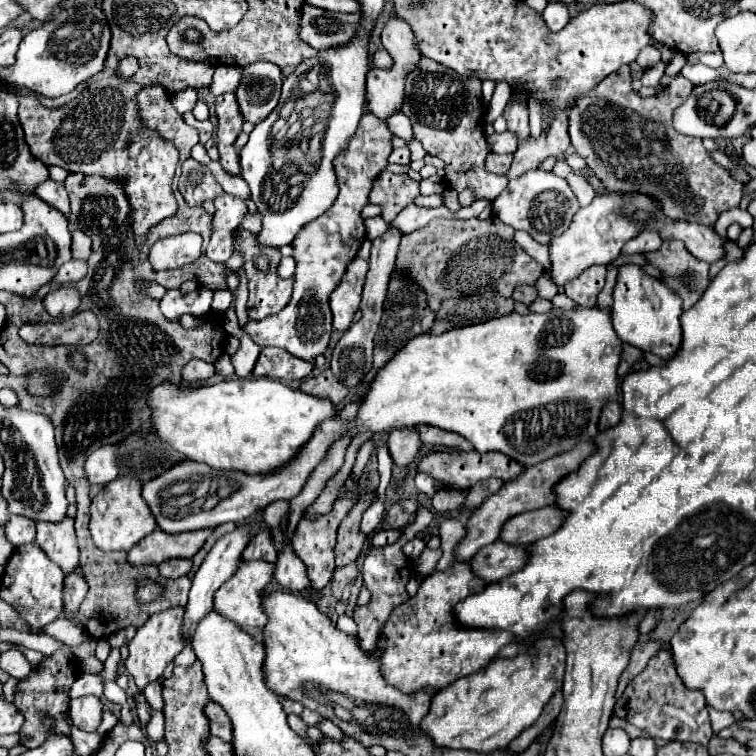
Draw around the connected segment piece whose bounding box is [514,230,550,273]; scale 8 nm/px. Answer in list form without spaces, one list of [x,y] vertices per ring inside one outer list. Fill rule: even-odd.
[[[519,230],[515,232],[514,240],[527,252],[531,257],[535,258],[539,263],[544,266],[547,273],[549,270],[549,247],[548,245],[536,242],[529,233]]]

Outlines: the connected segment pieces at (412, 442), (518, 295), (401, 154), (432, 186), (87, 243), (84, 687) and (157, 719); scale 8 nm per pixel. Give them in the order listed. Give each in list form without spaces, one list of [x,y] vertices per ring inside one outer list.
[[[403,428],[403,430],[393,430],[389,434],[389,440],[387,440],[387,448],[389,448],[389,454],[393,458],[393,462],[397,466],[407,466],[413,462],[417,450],[421,446],[421,440],[419,440],[419,434],[415,430],[409,430],[409,428]]]
[[[519,286],[517,292],[513,292],[513,300],[523,302],[523,304],[531,304],[537,298],[537,290],[533,286]]]
[[[395,148],[388,158],[389,164],[408,165],[409,164],[409,150],[405,148]]]
[[[430,176],[419,182],[420,194],[428,196],[431,194],[441,193],[445,188],[445,183],[440,176]]]
[[[73,230],[73,258],[87,258],[91,254],[91,240],[81,232]]]
[[[99,674],[79,676],[69,690],[69,698],[79,698],[85,694],[93,694],[93,696],[101,698],[103,696],[103,676],[99,676]]]
[[[153,712],[153,718],[151,718],[151,722],[147,724],[147,734],[149,734],[149,740],[151,740],[153,744],[157,744],[157,742],[163,740],[163,734],[165,734],[163,722],[165,722],[163,716],[157,716],[157,712]]]

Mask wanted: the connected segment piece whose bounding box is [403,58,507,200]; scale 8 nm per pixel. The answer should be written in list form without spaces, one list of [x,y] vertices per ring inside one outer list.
[[[423,58],[419,68],[409,74],[409,84],[405,90],[405,104],[403,112],[413,122],[413,134],[415,140],[419,140],[427,154],[439,156],[447,168],[445,168],[445,182],[449,188],[461,192],[463,188],[473,188],[477,198],[489,198],[495,200],[507,186],[507,180],[503,174],[493,174],[485,170],[485,156],[489,154],[485,132],[479,128],[479,116],[481,116],[481,80],[473,80],[473,76],[457,76],[457,72],[449,72],[449,68],[441,68],[431,58]]]

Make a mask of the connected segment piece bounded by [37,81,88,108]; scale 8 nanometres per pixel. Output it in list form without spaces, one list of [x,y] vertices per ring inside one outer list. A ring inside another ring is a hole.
[[[83,82],[82,84],[79,84],[72,92],[70,92],[69,94],[60,96],[58,98],[48,98],[45,97],[41,94],[37,94],[41,104],[43,104],[44,106],[48,107],[48,108],[59,108],[69,102],[71,102],[72,100],[74,100],[83,90],[85,90],[88,87],[87,82]]]

